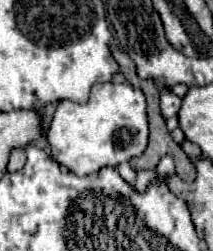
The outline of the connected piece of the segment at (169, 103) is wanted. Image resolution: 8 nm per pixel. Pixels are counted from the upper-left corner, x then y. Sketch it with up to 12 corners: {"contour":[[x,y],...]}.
{"contour":[[167,87],[161,89],[161,111],[165,119],[175,115],[181,99]]}

